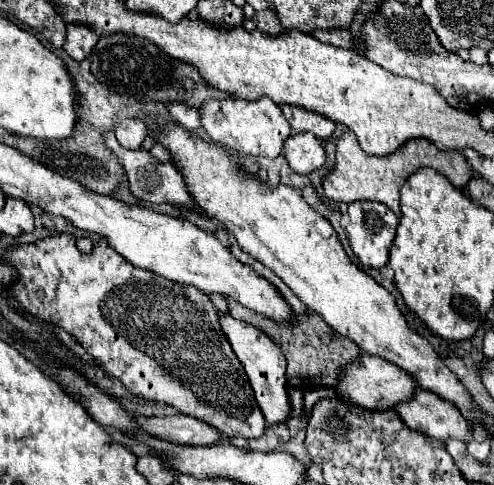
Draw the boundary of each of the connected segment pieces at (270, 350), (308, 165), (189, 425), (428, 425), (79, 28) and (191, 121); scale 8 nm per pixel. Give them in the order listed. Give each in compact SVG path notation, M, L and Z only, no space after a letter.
M220 312L218 314L220 320L220 328L224 332L224 336L228 338L234 354L238 356L238 360L242 362L250 386L256 394L258 406L266 418L268 424L276 424L276 422L284 422L286 414L290 412L290 400L288 400L288 392L286 392L286 382L284 382L284 370L286 370L286 360L282 350L272 342L272 338L268 338L262 330L258 330L256 326L248 324L248 322L240 322L236 318L232 318L230 314Z
M308 132L290 134L284 140L284 158L288 160L290 168L300 174L310 174L326 162L322 142Z
M184 414L176 416L166 416L166 418L144 418L136 416L144 430L154 434L156 438L174 442L174 444L184 444L184 446L212 446L222 440L222 434L200 422L198 418L190 418Z
M414 390L412 398L400 402L394 410L410 430L422 432L428 438L472 440L472 430L460 410L428 390Z
M70 24L68 26L68 36L66 36L66 42L64 42L64 50L70 58L74 60L84 60L90 52L92 52L92 46L98 42L98 34L88 28L88 26L82 26L82 24Z
M166 102L166 110L174 118L174 122L182 124L186 130L200 130L202 128L196 108L186 106L182 102Z

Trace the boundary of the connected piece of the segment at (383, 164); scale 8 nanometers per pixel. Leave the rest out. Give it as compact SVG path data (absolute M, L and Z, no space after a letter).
M344 130L344 134L336 142L336 164L330 170L330 174L322 180L324 196L334 202L346 202L346 204L356 202L356 200L380 200L390 210L394 210L397 217L400 217L400 186L406 182L406 178L412 172L416 172L422 166L434 168L436 172L446 176L456 188L466 186L472 176L472 168L468 166L466 158L460 152L452 152L452 150L442 152L430 140L414 138L388 156L368 156L360 148L352 130Z

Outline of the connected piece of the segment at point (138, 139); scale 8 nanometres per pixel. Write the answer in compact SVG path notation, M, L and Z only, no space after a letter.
M132 118L132 120L126 120L124 124L116 126L116 138L128 150L138 150L142 146L146 134L148 134L146 122L142 122L140 118Z

